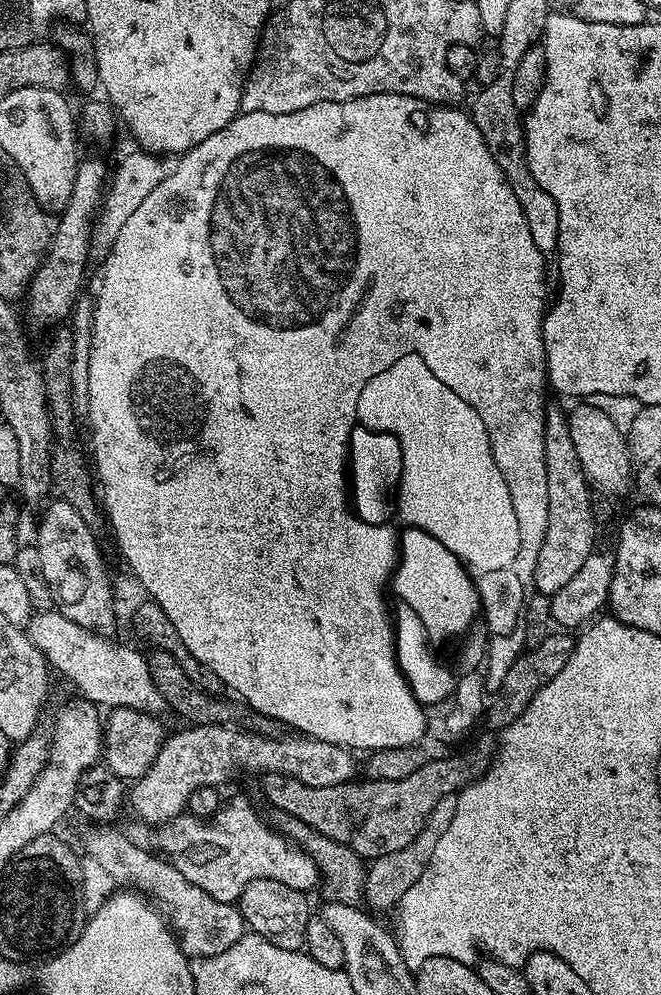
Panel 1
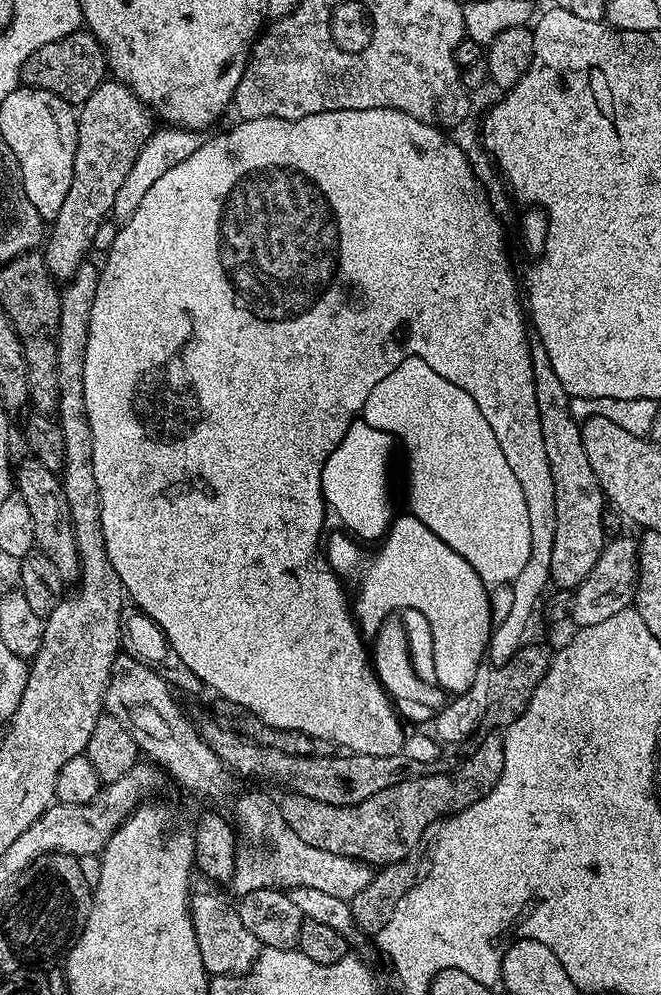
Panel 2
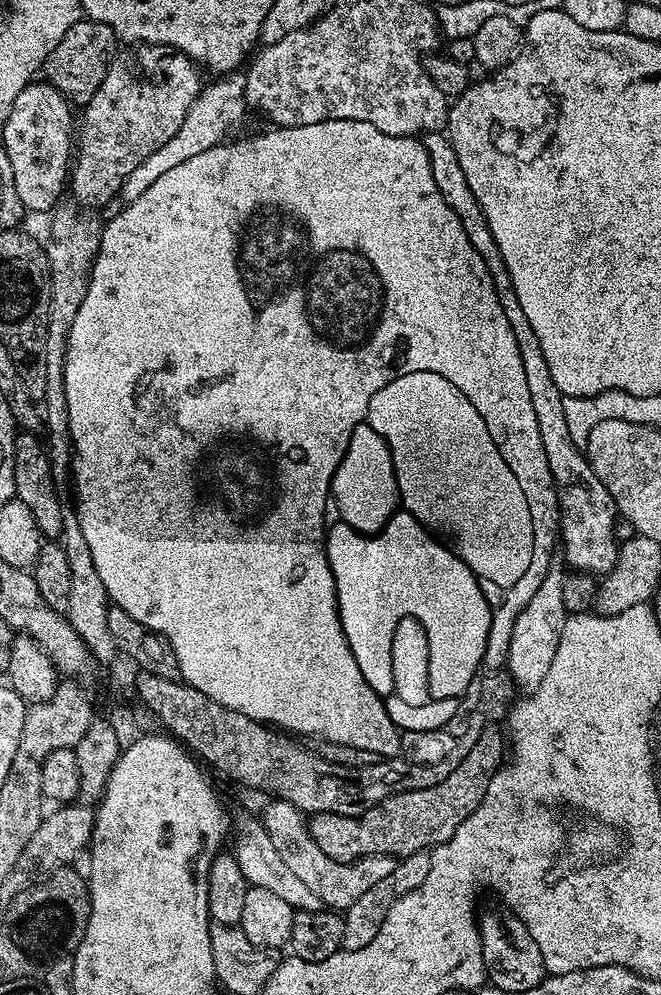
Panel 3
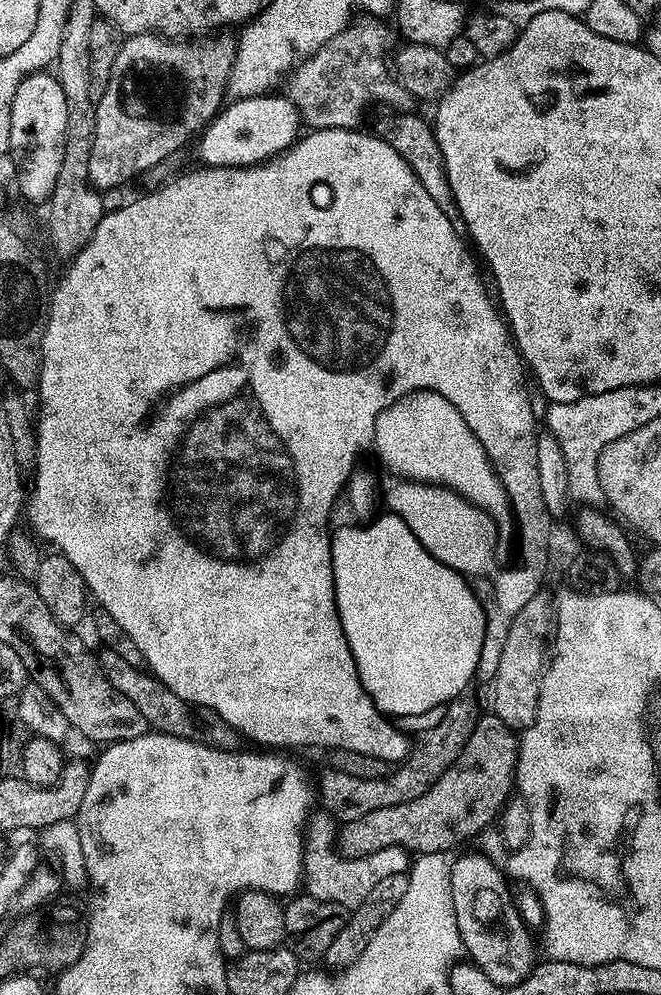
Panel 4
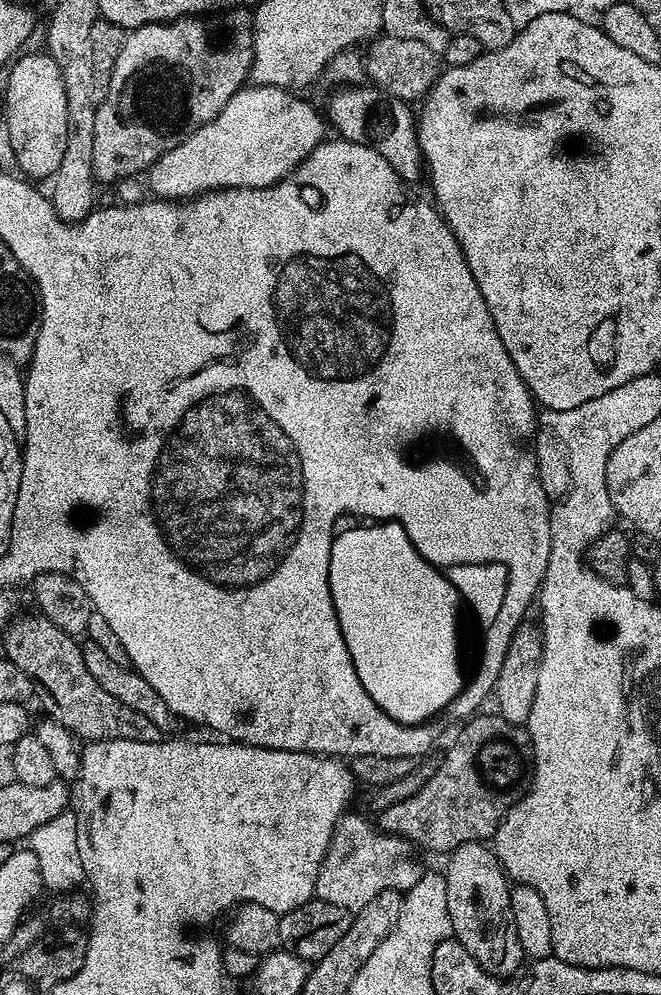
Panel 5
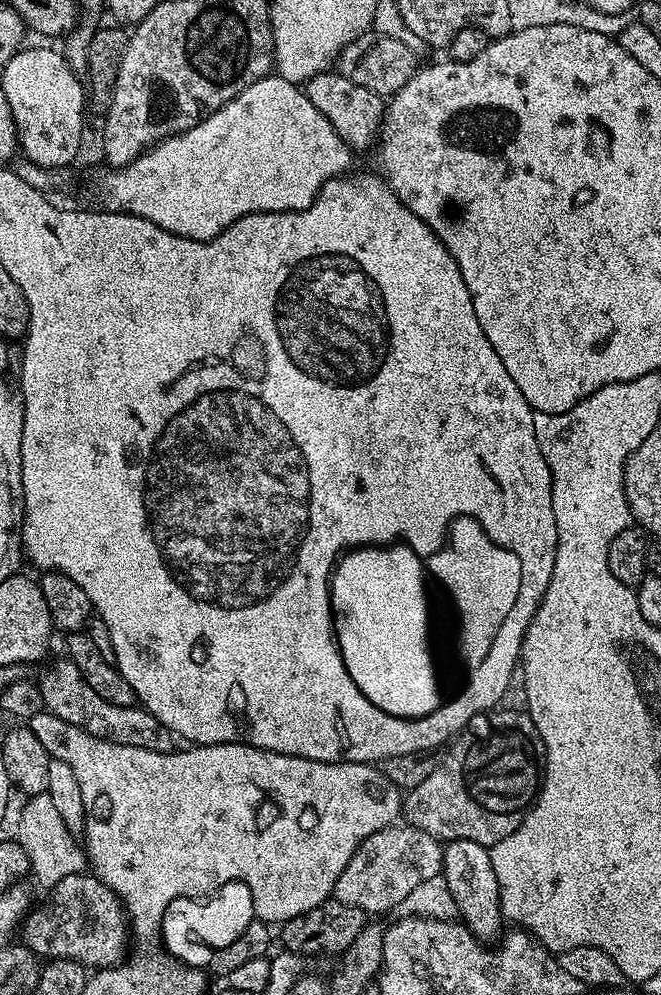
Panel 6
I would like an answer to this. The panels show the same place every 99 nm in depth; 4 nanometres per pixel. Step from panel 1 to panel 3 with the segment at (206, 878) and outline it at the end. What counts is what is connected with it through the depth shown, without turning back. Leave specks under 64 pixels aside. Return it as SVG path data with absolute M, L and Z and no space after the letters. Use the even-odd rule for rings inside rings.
M279 798L271 802L273 804L266 805L264 812L262 811L264 829L270 834L278 854L282 854L286 866L290 866L290 870L294 870L294 874L298 874L298 878L302 878L302 882L306 882L306 886L310 886L310 890L318 894L321 905L329 909L346 910L354 906L354 902L358 902L358 898L362 898L362 894L366 894L370 886L382 882L382 878L388 877L398 863L395 856L364 856L360 860L353 860L351 864L338 862L322 854L318 842L310 838L305 813Z

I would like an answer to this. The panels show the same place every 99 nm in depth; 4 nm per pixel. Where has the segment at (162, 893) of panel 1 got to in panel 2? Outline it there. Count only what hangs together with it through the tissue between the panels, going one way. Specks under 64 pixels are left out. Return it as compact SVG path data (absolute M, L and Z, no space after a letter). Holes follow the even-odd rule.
M200 892L191 897L190 907L192 909L192 921L194 922L194 930L198 938L198 954L202 954L202 966L209 977L214 976L230 976L233 974L243 974L249 972L256 959L260 957L260 949L262 945L258 942L258 938L254 938L254 934L250 934L250 930L246 930L246 926L242 926L242 918L235 903L227 904L224 900L219 900L212 892Z

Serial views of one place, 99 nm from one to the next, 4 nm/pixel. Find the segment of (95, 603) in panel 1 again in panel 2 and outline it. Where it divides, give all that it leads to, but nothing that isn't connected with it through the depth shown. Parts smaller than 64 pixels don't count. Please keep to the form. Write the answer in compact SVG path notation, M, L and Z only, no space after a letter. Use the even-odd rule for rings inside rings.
M33 456L26 458L20 466L17 465L14 484L32 515L35 545L50 558L52 565L56 565L61 581L75 581L80 574L80 555L77 552L77 542L74 541L73 522L70 519L63 481L57 473L47 470L37 458Z

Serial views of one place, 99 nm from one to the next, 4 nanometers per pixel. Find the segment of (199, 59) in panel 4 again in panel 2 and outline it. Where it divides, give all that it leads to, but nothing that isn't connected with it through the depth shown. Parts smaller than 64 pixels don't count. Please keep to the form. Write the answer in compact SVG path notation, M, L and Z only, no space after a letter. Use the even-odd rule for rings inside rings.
M115 78L105 79L86 98L84 104L79 105L76 122L76 153L74 154L74 178L70 178L70 190L62 201L62 210L50 222L46 232L46 243L42 248L42 255L46 266L50 270L52 279L57 282L67 282L78 270L78 266L85 263L88 251L100 232L100 223L112 216L114 198L118 198L118 186L126 182L126 174L130 174L130 166L134 166L134 158L138 158L138 150L152 137L154 131L154 113L143 100L138 99L132 89L120 83Z

